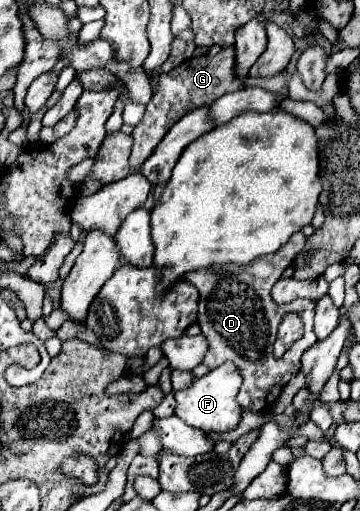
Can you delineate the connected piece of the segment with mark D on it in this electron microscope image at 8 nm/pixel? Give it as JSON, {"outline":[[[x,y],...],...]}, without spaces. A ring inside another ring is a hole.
{"outline":[[[296,232],[290,236],[288,244],[284,244],[278,252],[270,256],[258,258],[258,262],[250,262],[248,266],[238,266],[238,264],[214,264],[210,268],[194,270],[186,274],[186,280],[194,284],[200,292],[200,302],[198,302],[198,324],[202,328],[204,338],[208,340],[208,350],[204,354],[202,364],[208,368],[216,368],[218,364],[232,360],[240,372],[242,372],[242,386],[238,392],[238,404],[242,410],[266,410],[274,404],[274,400],[280,396],[282,388],[288,384],[292,376],[298,374],[300,370],[300,356],[302,352],[314,344],[318,338],[312,332],[312,318],[314,318],[314,302],[312,300],[294,300],[288,306],[286,304],[276,304],[270,296],[270,290],[274,282],[282,276],[286,264],[294,260],[304,250],[306,236],[302,232]],[[296,310],[302,316],[304,322],[304,336],[294,342],[282,358],[272,356],[272,344],[276,338],[278,324],[286,312]]]}

